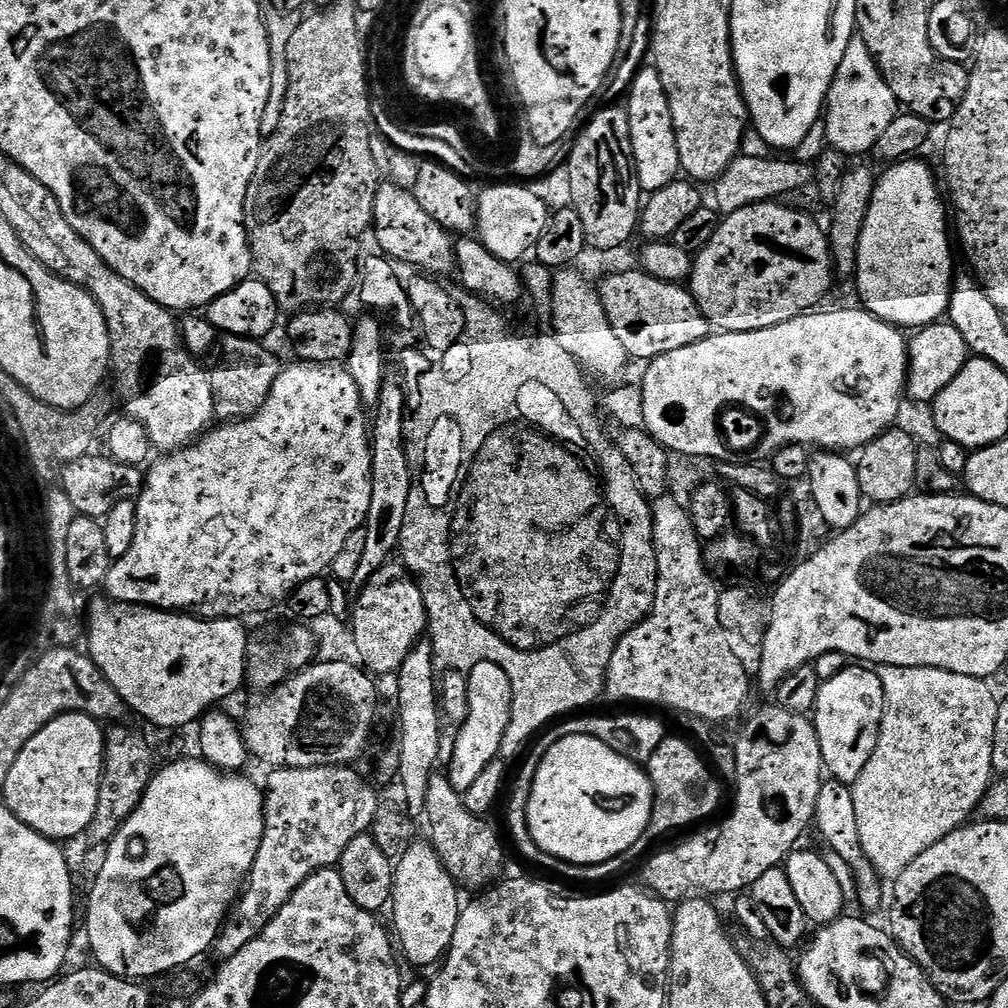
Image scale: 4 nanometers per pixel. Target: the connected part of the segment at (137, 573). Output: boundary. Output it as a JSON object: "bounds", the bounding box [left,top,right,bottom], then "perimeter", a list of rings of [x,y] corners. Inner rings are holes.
{"bounds":[106,362,372,618],"perimeter":[[[292,362],[292,365],[281,367],[278,378],[274,382],[274,386],[270,390],[270,394],[266,398],[266,402],[261,406],[260,411],[248,417],[246,420],[238,420],[235,422],[224,422],[219,426],[213,427],[204,433],[195,444],[188,445],[187,448],[180,449],[175,454],[165,455],[163,458],[156,458],[151,461],[152,469],[147,469],[144,478],[144,488],[140,491],[136,505],[136,533],[134,534],[134,542],[130,546],[128,553],[115,561],[108,570],[108,578],[106,581],[106,589],[113,601],[121,604],[130,604],[133,606],[147,606],[157,610],[196,610],[192,608],[200,608],[199,615],[204,618],[244,618],[247,612],[256,612],[259,608],[268,608],[275,600],[283,598],[287,592],[295,593],[298,586],[306,583],[308,580],[317,579],[321,575],[320,572],[331,565],[332,560],[342,550],[342,546],[346,542],[346,538],[350,538],[350,534],[358,527],[361,527],[367,521],[368,511],[370,510],[370,494],[372,493],[372,446],[370,443],[370,420],[366,415],[366,405],[360,399],[360,391],[354,382],[354,378],[350,378],[347,367],[337,366],[334,364],[305,364],[303,362]]]}

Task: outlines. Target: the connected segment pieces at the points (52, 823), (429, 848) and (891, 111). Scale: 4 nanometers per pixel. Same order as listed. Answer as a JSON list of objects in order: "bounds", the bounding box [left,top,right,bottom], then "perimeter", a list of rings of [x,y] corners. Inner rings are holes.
[{"bounds":[2,714,106,842],"perimeter":[[[65,714],[57,716],[56,719],[51,720],[34,738],[30,738],[30,742],[26,742],[26,746],[18,754],[18,758],[14,762],[14,766],[10,770],[10,774],[6,778],[6,782],[2,785],[2,792],[4,792],[3,803],[10,809],[22,823],[30,825],[35,832],[40,835],[49,837],[57,842],[65,842],[71,836],[79,837],[90,826],[90,822],[94,818],[94,810],[98,806],[98,794],[100,793],[100,782],[104,774],[104,750],[106,747],[106,736],[102,731],[100,733],[101,725],[92,717],[83,714]]]},{"bounds":[390,843,462,968],"perimeter":[[[431,843],[405,847],[394,868],[394,883],[390,913],[396,923],[394,936],[399,951],[416,968],[443,961],[452,945],[454,930],[458,926],[462,899],[456,893],[458,884],[441,864],[440,856]],[[401,948],[401,949],[400,949]],[[436,960],[436,961],[435,961]]]},{"bounds":[822,38,897,156],"perimeter":[[[853,38],[850,46],[846,46],[846,54],[842,54],[842,66],[838,66],[822,113],[827,143],[848,156],[871,153],[897,114],[894,94],[890,86],[886,86],[870,50],[866,50],[866,42]]]}]

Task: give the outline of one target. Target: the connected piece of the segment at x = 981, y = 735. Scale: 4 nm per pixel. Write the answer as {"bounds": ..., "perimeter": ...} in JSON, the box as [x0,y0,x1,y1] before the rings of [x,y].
{"bounds":[850,666,998,878],"perimeter":[[[887,666],[879,669],[882,678],[882,686],[884,687],[884,721],[880,723],[880,737],[878,738],[878,746],[874,750],[874,754],[870,754],[870,762],[866,762],[866,767],[862,769],[862,774],[858,774],[858,778],[850,785],[852,797],[854,798],[854,814],[858,814],[858,838],[862,838],[862,850],[866,854],[866,858],[873,864],[876,871],[884,878],[895,878],[902,874],[902,870],[906,866],[910,866],[910,862],[914,862],[914,858],[918,858],[918,854],[922,854],[926,850],[930,850],[930,846],[934,846],[942,838],[946,838],[956,828],[962,828],[969,823],[970,817],[977,811],[980,800],[988,792],[988,787],[994,780],[992,770],[992,759],[994,758],[994,722],[996,721],[996,706],[998,696],[992,693],[991,683],[988,680],[979,680],[973,676],[963,676],[962,674],[954,674],[947,672],[941,668],[889,668]]]}

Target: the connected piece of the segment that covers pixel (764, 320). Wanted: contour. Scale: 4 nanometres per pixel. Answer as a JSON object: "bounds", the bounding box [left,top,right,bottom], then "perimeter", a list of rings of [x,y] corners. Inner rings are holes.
{"bounds":[690,202,834,333],"perimeter":[[[763,202],[750,204],[721,219],[714,238],[695,253],[690,277],[696,307],[717,333],[766,330],[790,322],[819,305],[816,303],[832,288],[834,269],[825,229],[816,225],[814,217],[807,211],[796,211],[779,202]]]}

